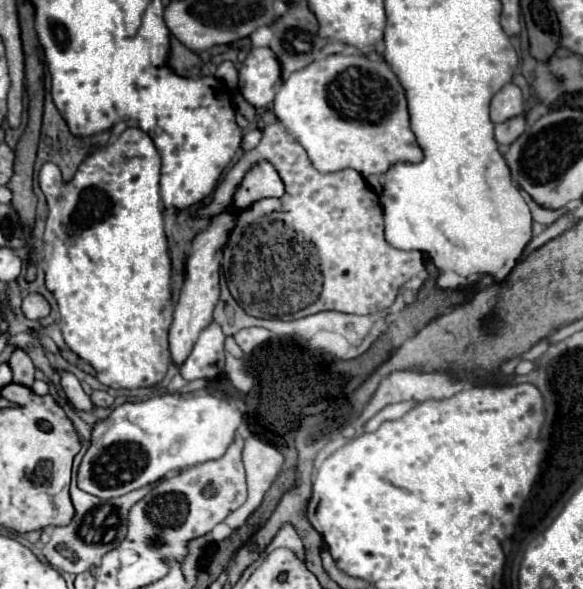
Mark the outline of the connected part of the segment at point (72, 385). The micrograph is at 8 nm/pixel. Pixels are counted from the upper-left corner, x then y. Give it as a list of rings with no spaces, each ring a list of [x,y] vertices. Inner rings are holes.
[[[59,372],[59,374],[61,374],[61,388],[63,388],[67,400],[71,402],[71,406],[81,412],[91,412],[95,406],[93,406],[91,398],[85,394],[85,390],[81,388],[79,380],[69,372]]]

